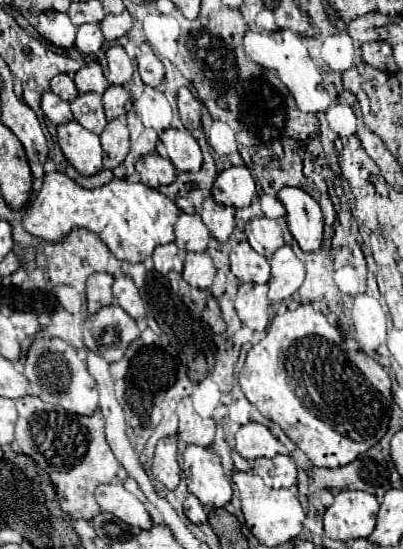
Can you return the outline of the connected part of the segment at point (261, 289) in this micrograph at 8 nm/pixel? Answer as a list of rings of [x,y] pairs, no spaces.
[[[242,283],[236,295],[236,311],[246,327],[254,331],[264,331],[270,319],[270,301],[266,285]]]

